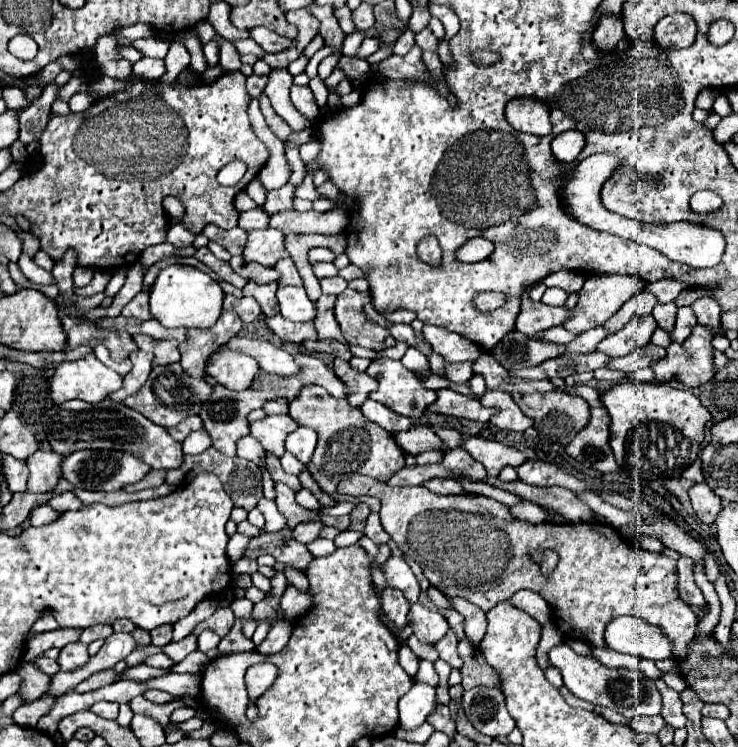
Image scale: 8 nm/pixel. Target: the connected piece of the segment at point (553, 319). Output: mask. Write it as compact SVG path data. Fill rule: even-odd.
M532 301L530 307L522 305L520 315L516 319L516 329L524 335L534 337L540 331L546 331L550 327L556 327L562 323L562 319L568 315L570 311L564 307L550 307L544 303L536 303Z

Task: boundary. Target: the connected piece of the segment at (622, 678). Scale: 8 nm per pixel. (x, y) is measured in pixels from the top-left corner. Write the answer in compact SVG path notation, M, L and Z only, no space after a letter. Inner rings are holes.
M560 643L550 649L550 663L562 671L564 685L580 699L586 699L594 705L610 707L620 715L634 719L638 715L660 715L662 711L662 695L656 689L654 681L646 679L642 671L634 669L608 669L594 657L582 657L574 653L566 643ZM650 689L650 691L648 691Z

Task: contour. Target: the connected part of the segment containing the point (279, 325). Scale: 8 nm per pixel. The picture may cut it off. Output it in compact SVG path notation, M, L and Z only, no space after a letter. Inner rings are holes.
M274 315L274 317L268 317L266 323L282 341L302 343L304 339L318 339L316 329L314 329L314 321L310 321L310 323L294 323L290 319L284 319L282 315Z

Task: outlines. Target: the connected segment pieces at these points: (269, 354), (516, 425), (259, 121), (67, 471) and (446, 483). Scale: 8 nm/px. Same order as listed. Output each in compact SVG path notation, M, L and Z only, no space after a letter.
M232 337L232 339L226 343L226 347L254 357L264 373L294 375L294 373L298 373L298 369L300 369L300 367L294 363L292 355L288 355L284 349L274 347L272 343L262 341L262 339Z
M494 389L494 391L486 391L480 397L480 403L484 407L496 407L498 413L492 415L490 423L494 423L500 429L508 429L508 431L526 431L528 427L532 427L534 421L530 421L530 417L526 417L520 407L516 405L516 401L512 399L512 395Z
M252 99L250 101L250 107L248 107L248 115L250 115L250 123L252 123L252 131L258 135L258 139L266 145L266 149L270 151L270 157L266 161L266 165L260 169L258 173L258 179L262 181L262 185L272 191L276 187L282 187L288 183L288 177L290 177L290 165L286 161L286 155L284 155L284 141L280 141L272 131L270 127L266 125L264 121L264 115L260 113L260 107L258 107L258 99Z
M78 451L66 455L62 461L62 477L78 489L90 491L120 491L122 487L140 481L150 471L144 461L124 451Z
M430 479L430 481L426 481L426 485L424 485L426 489L430 489L430 491L434 491L434 493L438 493L438 495L454 495L454 493L464 493L464 489L462 489L462 485L458 483L458 481L454 481L454 479Z

